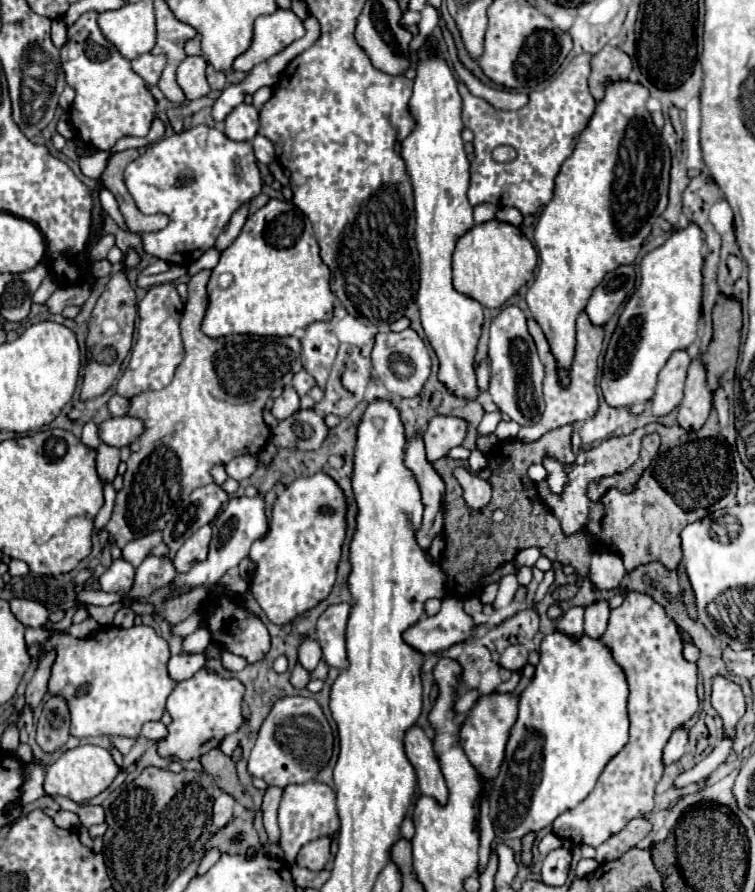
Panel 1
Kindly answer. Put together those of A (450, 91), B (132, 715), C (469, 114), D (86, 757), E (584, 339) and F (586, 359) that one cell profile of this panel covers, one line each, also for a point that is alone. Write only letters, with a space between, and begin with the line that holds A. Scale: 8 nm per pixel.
A
B
C
D
E F

